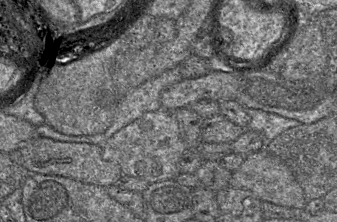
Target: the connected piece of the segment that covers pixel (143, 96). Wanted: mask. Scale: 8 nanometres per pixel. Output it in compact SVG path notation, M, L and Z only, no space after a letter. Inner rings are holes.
M174 67L131 90L116 102L114 120L103 133L82 136L67 135L45 123L35 126L37 135L61 142L88 142L103 148L116 132L141 117L144 113L162 109L160 104L161 92L182 79L179 67Z

